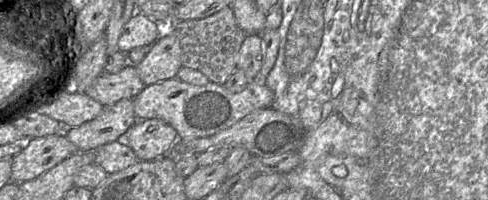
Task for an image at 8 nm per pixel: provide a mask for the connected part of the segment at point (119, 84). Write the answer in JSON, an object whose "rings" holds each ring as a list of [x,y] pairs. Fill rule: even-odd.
{"rings":[[[127,64],[118,73],[103,72],[86,88],[84,93],[105,106],[121,99],[133,99],[144,87],[145,84],[141,80],[137,68],[132,64]]]}

